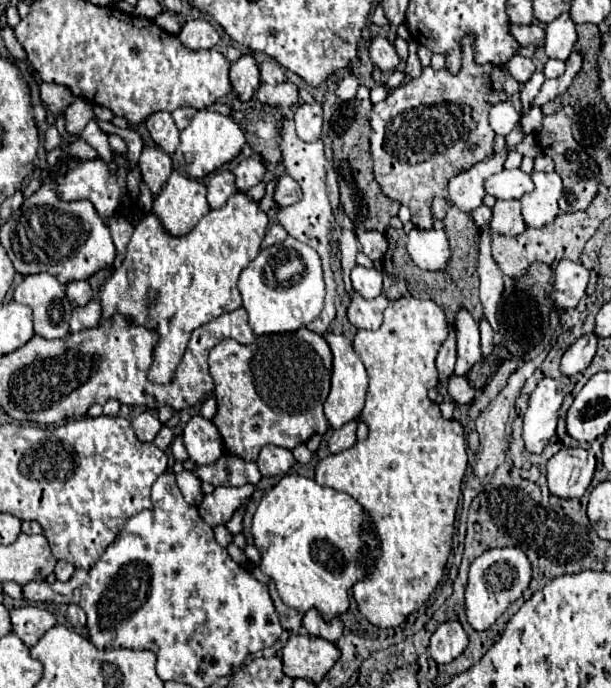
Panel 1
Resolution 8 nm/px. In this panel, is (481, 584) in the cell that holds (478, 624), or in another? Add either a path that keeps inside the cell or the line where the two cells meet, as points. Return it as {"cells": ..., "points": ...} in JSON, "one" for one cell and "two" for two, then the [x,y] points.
{"cells":"one","points":[[479,604]]}

